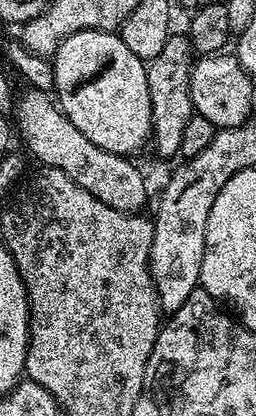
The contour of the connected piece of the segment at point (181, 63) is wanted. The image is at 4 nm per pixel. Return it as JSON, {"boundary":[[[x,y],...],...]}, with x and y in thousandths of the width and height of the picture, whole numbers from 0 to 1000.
{"boundary":[[[676,79],[656,87],[648,111],[617,137],[574,144],[578,212],[586,214],[586,262],[594,264],[590,351],[609,351],[625,373],[688,373],[711,349],[711,317],[727,291],[754,276],[750,236],[742,233],[742,175],[758,149],[758,120],[738,87]]]}

